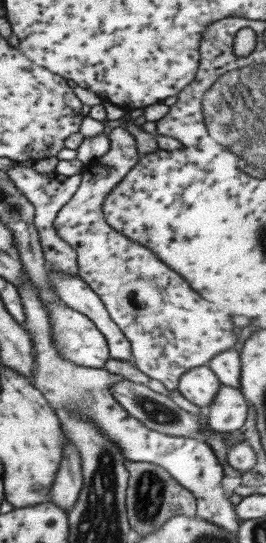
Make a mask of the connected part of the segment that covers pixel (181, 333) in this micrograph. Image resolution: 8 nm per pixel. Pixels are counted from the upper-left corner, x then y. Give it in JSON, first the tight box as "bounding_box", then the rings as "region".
{"bounding_box":[53,127,236,391],"region":[[[116,127],[106,132],[109,138],[109,149],[98,158],[90,159],[81,168],[80,183],[75,193],[66,201],[66,204],[56,213],[53,227],[56,234],[65,240],[77,256],[78,276],[98,295],[108,317],[124,338],[130,343],[133,366],[148,378],[161,382],[169,391],[177,388],[178,378],[191,368],[206,365],[215,354],[223,350],[232,349],[236,336],[232,334],[232,320],[230,316],[216,310],[210,302],[198,298],[194,290],[174,274],[168,266],[160,262],[144,246],[132,242],[129,238],[115,231],[102,214],[104,197],[120,183],[120,180],[138,162],[134,138],[125,127]]]}

